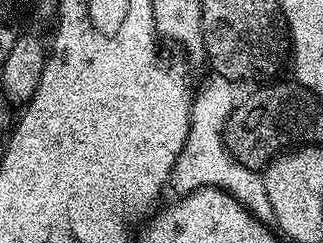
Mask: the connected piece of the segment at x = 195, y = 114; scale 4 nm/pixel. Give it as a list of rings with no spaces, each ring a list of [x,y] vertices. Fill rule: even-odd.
[[[215,74],[209,78],[190,104],[188,141],[184,141],[184,149],[180,149],[180,157],[170,174],[170,187],[178,187],[179,196],[190,195],[202,187],[218,187],[234,196],[255,219],[265,220],[270,215],[270,206],[261,174],[237,163],[222,139],[228,117],[236,106],[236,98],[230,92],[231,80]]]

